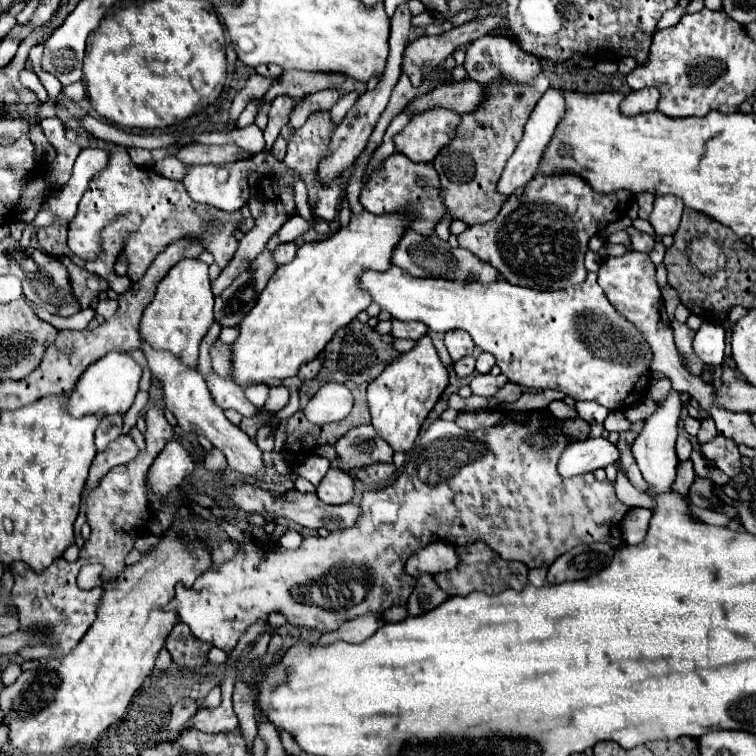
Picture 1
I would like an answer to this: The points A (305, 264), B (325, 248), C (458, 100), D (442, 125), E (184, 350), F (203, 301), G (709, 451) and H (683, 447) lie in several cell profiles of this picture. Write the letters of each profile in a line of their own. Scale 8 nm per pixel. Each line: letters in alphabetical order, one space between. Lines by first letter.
A B
C
D
E F
G
H

